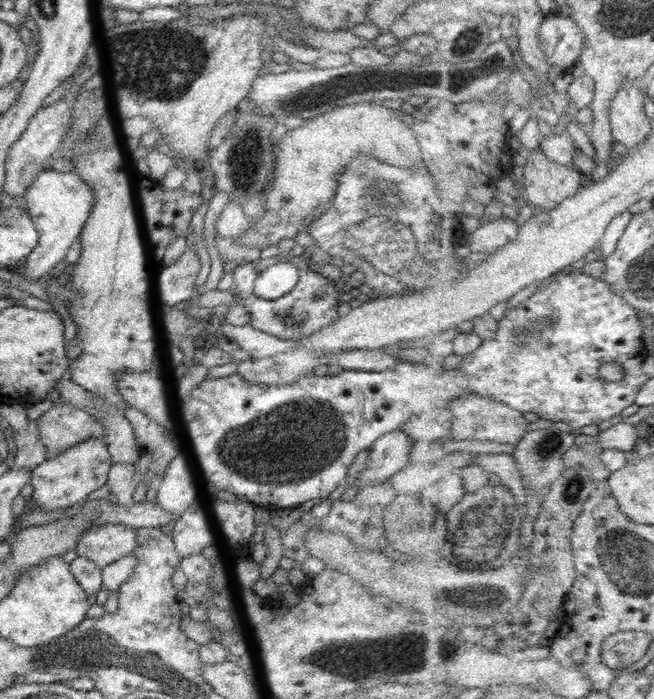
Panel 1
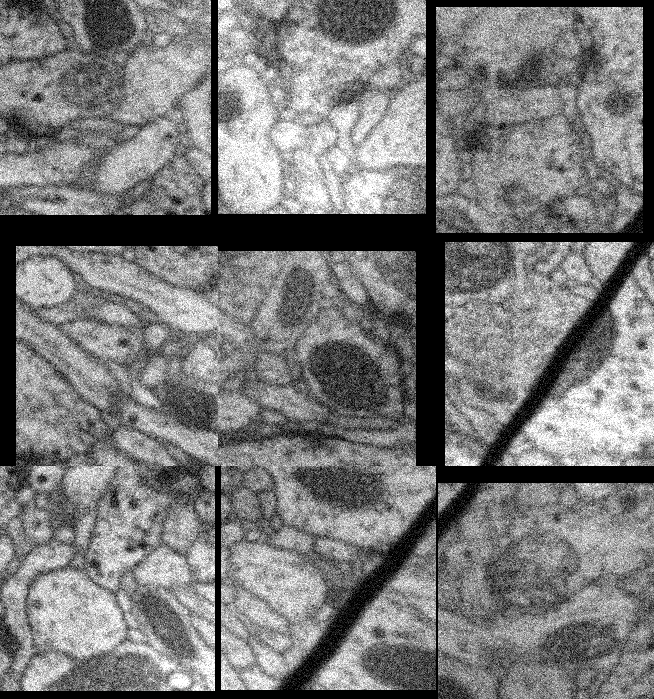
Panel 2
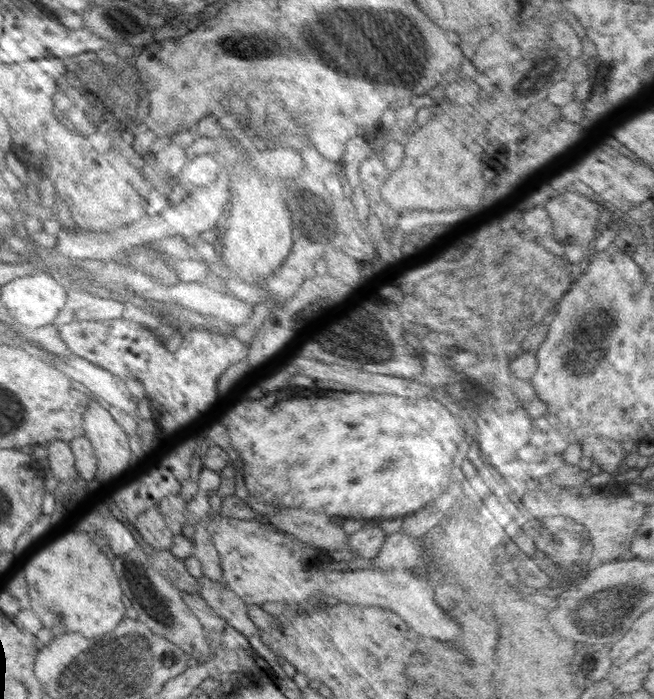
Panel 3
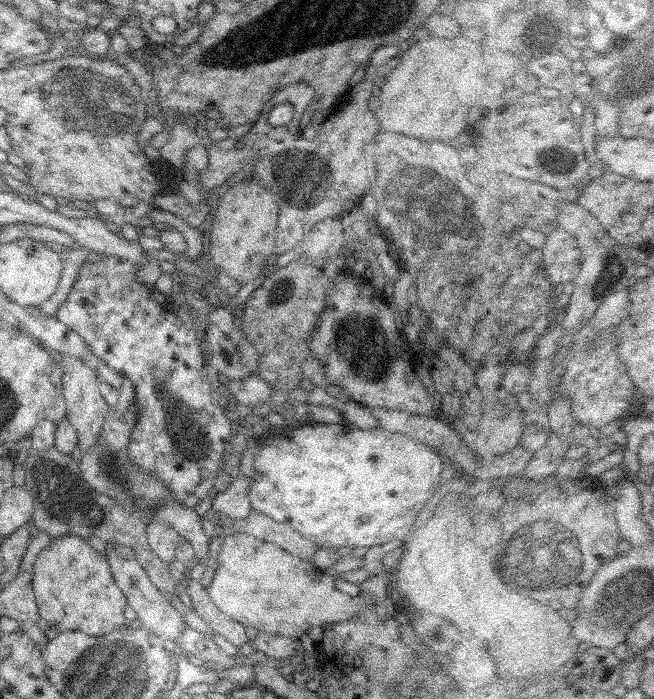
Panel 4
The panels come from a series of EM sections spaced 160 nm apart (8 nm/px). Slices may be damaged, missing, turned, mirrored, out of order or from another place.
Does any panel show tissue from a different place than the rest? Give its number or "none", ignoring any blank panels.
none

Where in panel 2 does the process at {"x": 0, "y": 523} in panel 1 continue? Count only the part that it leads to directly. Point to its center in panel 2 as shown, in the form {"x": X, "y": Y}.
{"x": 45, "y": 474}

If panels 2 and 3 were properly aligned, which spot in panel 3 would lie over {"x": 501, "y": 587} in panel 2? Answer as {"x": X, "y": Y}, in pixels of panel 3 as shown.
{"x": 510, "y": 570}

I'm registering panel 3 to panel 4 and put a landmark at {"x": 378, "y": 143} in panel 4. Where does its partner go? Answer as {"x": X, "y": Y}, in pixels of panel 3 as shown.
{"x": 399, "y": 206}

